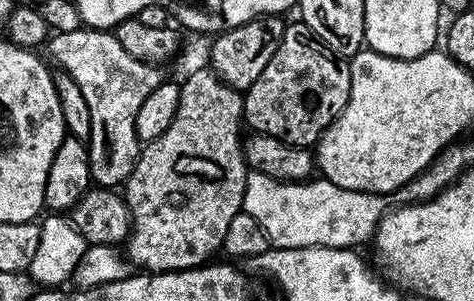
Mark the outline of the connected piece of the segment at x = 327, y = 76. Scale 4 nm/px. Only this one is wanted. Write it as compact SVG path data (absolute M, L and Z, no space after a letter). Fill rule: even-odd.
M300 20L290 21L286 25L283 32L283 40L279 40L279 48L275 48L275 56L271 56L270 62L267 63L267 68L263 68L262 74L259 76L259 80L255 80L255 84L251 84L249 90L244 91L243 94L243 118L247 123L250 131L266 134L267 136L275 136L275 140L283 140L287 144L292 146L307 146L312 147L316 143L317 139L321 137L321 133L324 132L332 124L333 121L340 116L343 112L343 108L347 104L349 99L349 93L351 92L351 76L349 75L348 65L342 59L338 58L336 54L331 52L331 48L327 48L323 44L323 40L319 40L319 36L315 36L315 32L311 32L311 28L307 28L307 24Z

